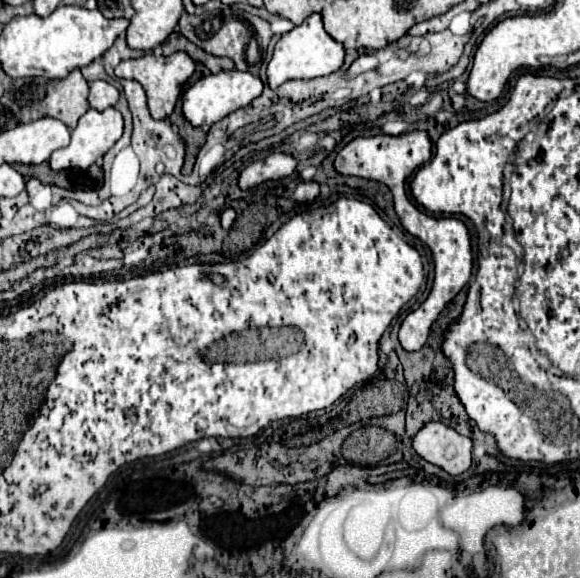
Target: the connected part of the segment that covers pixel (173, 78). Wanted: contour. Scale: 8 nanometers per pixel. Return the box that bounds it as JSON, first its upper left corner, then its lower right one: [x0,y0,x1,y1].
[114,52,194,119]

